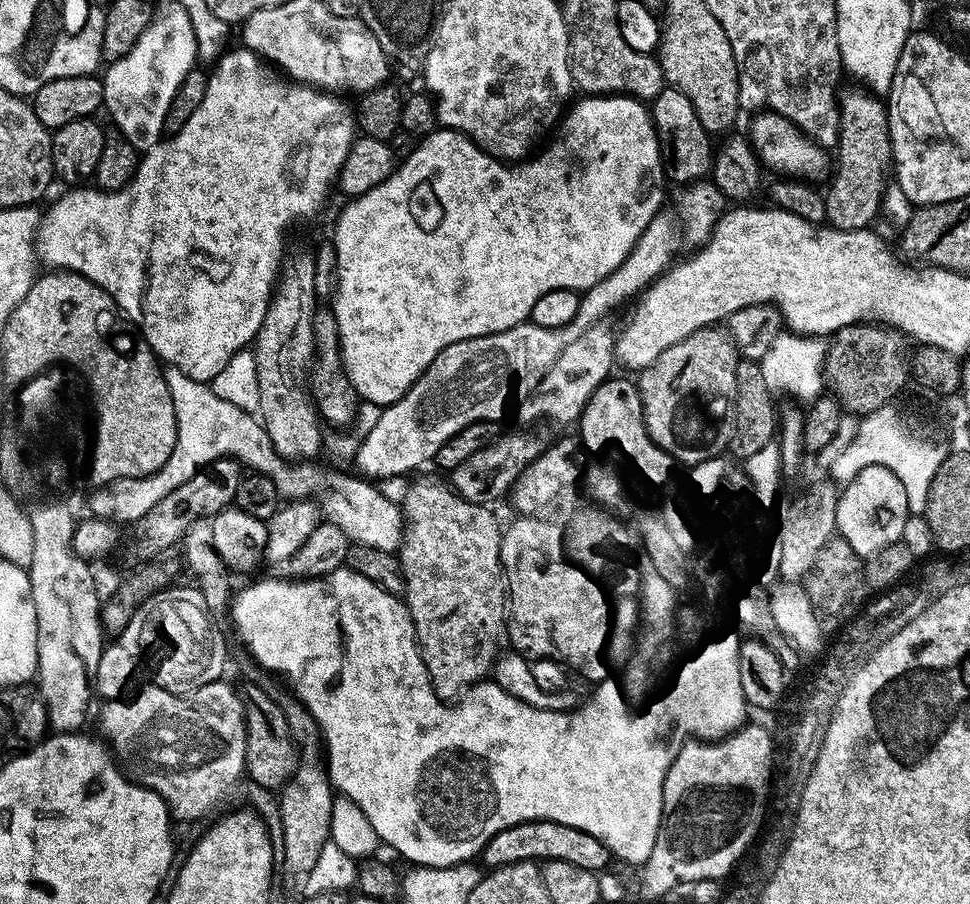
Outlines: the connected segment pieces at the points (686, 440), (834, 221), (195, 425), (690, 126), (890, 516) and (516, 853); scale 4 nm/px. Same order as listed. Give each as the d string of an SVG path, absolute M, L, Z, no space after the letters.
M709 326L670 346L670 350L662 350L651 366L639 373L646 430L659 448L672 455L677 465L695 466L729 451L736 426L736 371L740 361L736 343L727 331L720 326Z
M856 86L853 92L839 97L834 151L834 171L824 192L826 221L843 232L857 232L868 228L871 220L881 215L884 189L890 183L890 169L893 167L888 110L879 95Z
M165 367L164 377L166 378L166 386L172 395L174 414L176 415L174 450L170 454L170 458L166 458L166 462L154 474L142 478L122 478L97 487L96 493L92 497L89 495L86 500L87 511L92 511L89 513L95 519L110 520L117 526L135 525L147 512L154 510L154 506L158 502L162 502L162 498L166 498L172 490L178 490L178 486L182 486L182 482L190 482L190 478L194 478L194 474L205 471L209 466L215 465L218 460L231 458L240 461L245 469L270 478L270 482L274 482L274 486L285 501L318 498L319 510L323 519L327 523L336 524L348 536L351 543L361 544L379 552L395 553L399 549L400 539L404 537L404 513L401 505L397 501L386 498L386 494L382 494L379 487L371 479L359 478L357 475L354 475L355 477L343 476L340 472L327 472L324 468L315 468L317 465L312 462L285 460L278 454L278 450L274 446L270 434L264 429L263 423L253 413L234 406L234 402L226 402L226 398L218 398L218 394L214 394L214 390L205 381L195 380L186 374L182 374L180 368Z
M665 86L650 101L652 124L656 127L656 137L660 143L660 158L664 161L664 174L676 186L695 184L703 181L711 173L714 155L713 137L702 126L690 98L677 88Z
M866 466L854 479L847 481L839 493L837 502L836 529L839 539L850 542L859 556L873 556L878 550L897 543L903 537L904 527L908 521L908 499L902 482L886 466Z
M523 820L520 824L494 834L494 838L490 838L490 842L484 847L482 860L488 863L489 869L527 860L537 862L557 860L570 862L570 866L578 866L581 872L600 874L609 867L608 863L613 863L614 857L604 843L594 838L594 834L586 834L586 830L578 830L574 826L566 826L553 820Z

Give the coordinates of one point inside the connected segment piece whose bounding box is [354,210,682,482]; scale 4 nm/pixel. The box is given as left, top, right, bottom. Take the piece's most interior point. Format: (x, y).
(476, 379)

